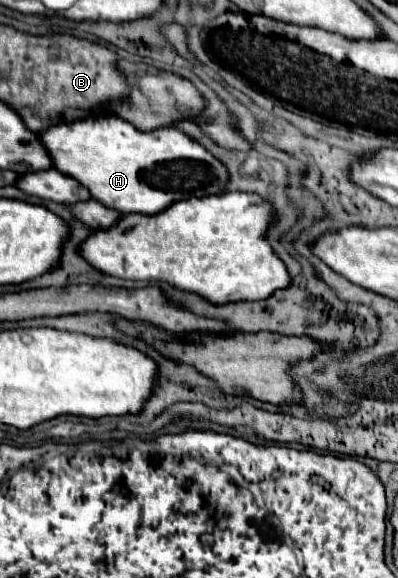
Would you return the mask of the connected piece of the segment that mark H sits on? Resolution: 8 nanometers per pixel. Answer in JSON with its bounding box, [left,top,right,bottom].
[40,115,228,215]

